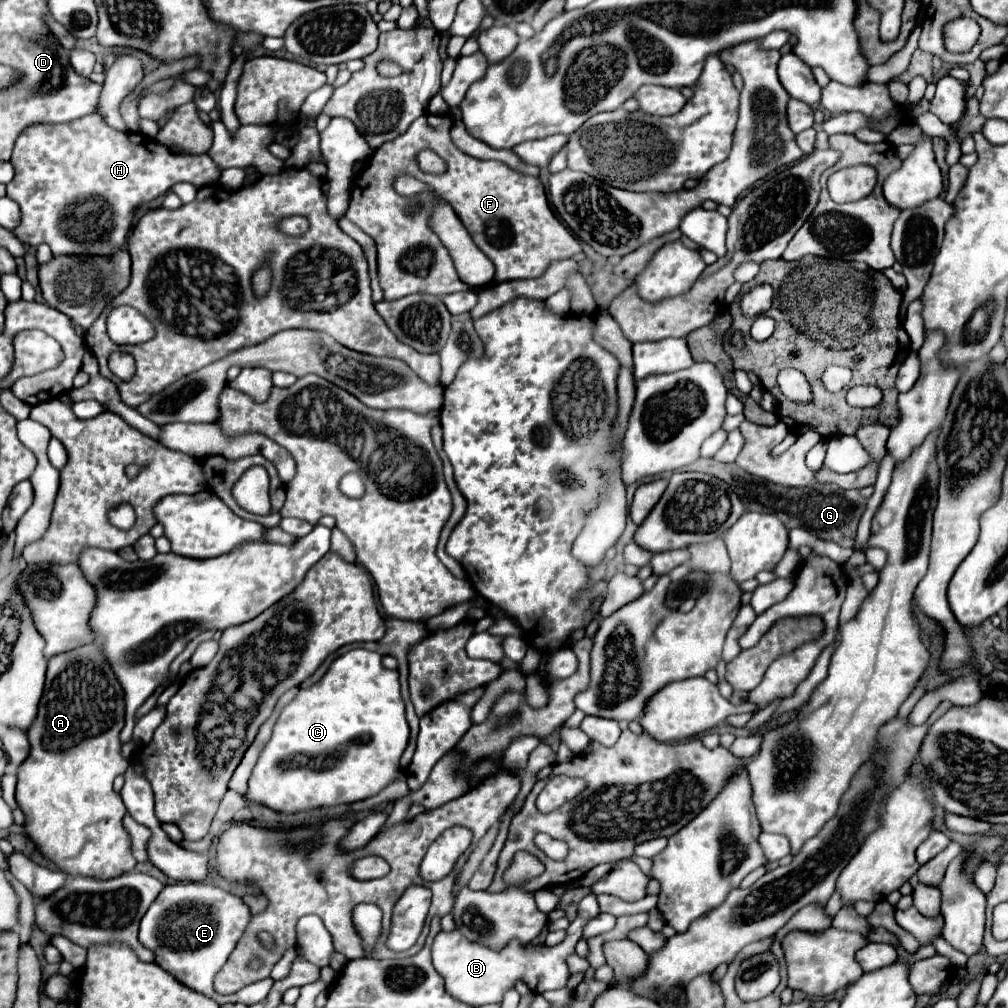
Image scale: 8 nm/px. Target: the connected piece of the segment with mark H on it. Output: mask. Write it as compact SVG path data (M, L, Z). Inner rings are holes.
M89 114L63 124L27 126L15 142L11 156L15 178L7 184L7 196L21 208L21 224L13 234L29 246L47 242L53 254L113 254L125 248L133 212L153 198L167 194L175 182L191 182L193 186L211 186L221 178L221 168L207 156L189 156L169 152L151 136L139 132L119 132L111 128L99 114Z

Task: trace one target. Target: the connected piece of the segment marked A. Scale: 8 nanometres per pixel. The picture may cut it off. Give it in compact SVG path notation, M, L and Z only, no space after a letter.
M81 646L49 660L39 716L27 732L31 754L17 770L15 800L25 814L25 836L47 860L71 878L91 876L97 880L111 880L133 870L137 864L129 850L129 834L121 822L127 810L123 808L125 804L121 804L121 796L113 792L113 780L129 768L129 762L121 754L119 740L123 716L125 704L121 686L97 646Z

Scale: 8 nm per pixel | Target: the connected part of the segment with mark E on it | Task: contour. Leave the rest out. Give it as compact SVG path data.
M201 882L169 884L159 892L159 896L153 900L149 910L141 918L139 942L155 954L155 964L159 964L187 988L207 998L213 998L217 1004L241 1002L251 1006L269 994L273 986L271 978L253 982L229 996L221 996L213 990L213 976L227 962L237 940L245 932L247 922L249 922L247 904L221 888Z

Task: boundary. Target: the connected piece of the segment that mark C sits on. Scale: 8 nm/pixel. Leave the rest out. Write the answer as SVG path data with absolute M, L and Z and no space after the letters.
M351 650L343 656L339 656L329 670L325 672L325 676L309 686L309 688L301 688L299 694L281 710L281 716L273 728L273 736L269 740L269 744L263 748L257 766L253 768L253 774L249 778L249 790L247 790L247 798L259 804L265 804L273 810L281 810L281 812L299 812L299 810L309 810L309 808L319 808L319 806L335 806L335 804L351 804L357 800L365 800L369 796L375 796L381 788L385 788L387 784L391 784L397 776L399 776L399 758L407 746L409 740L409 726L405 720L405 704L401 700L399 694L399 672L397 670L387 670L381 664L381 654L377 652L369 652L369 650Z

